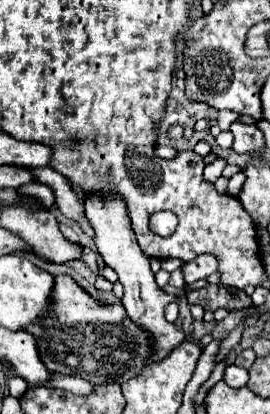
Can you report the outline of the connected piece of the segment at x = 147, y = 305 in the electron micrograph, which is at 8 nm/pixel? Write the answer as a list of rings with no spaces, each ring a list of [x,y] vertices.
[[[107,192],[105,196],[103,194],[85,196],[85,216],[91,228],[95,230],[93,240],[99,254],[103,256],[105,264],[119,274],[119,282],[125,288],[125,296],[121,298],[121,302],[125,302],[129,318],[137,320],[137,324],[141,324],[143,328],[149,328],[149,332],[157,336],[157,356],[153,356],[153,362],[165,358],[169,350],[173,350],[173,346],[177,346],[185,338],[185,334],[179,328],[175,328],[171,322],[163,318],[163,308],[169,302],[176,302],[177,298],[163,292],[155,284],[155,276],[149,268],[149,258],[141,252],[135,232],[131,228],[131,220],[129,220],[129,212],[127,212],[123,196],[117,192]]]

